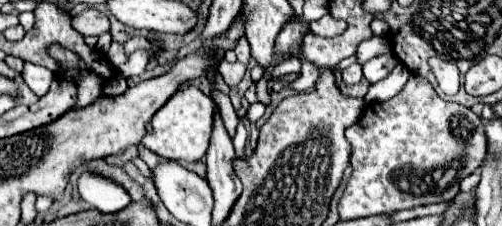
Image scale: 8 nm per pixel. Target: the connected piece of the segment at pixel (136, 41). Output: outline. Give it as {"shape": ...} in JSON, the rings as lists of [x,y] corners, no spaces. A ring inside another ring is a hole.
{"shape":[[[131,37],[127,43],[125,43],[125,53],[131,55],[133,51],[137,49],[153,49],[153,45],[145,39],[145,37]]]}

